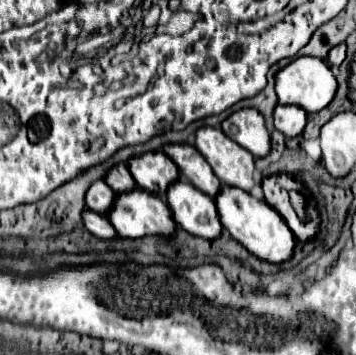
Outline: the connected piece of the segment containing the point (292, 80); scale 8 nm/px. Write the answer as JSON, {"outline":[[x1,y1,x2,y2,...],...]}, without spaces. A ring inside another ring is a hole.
{"outline":[[313,56,295,58,275,74,275,92,279,96,279,104,295,104,305,112,323,110,333,100,335,90,337,90,337,80,329,64,321,58,313,58]]}

